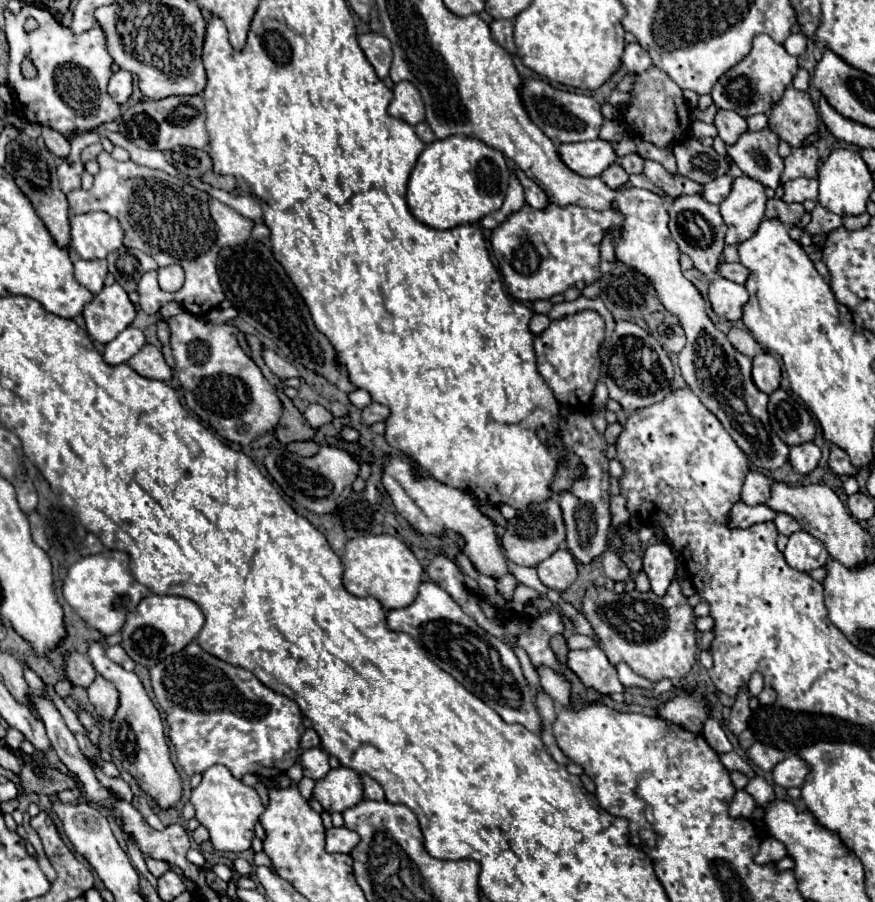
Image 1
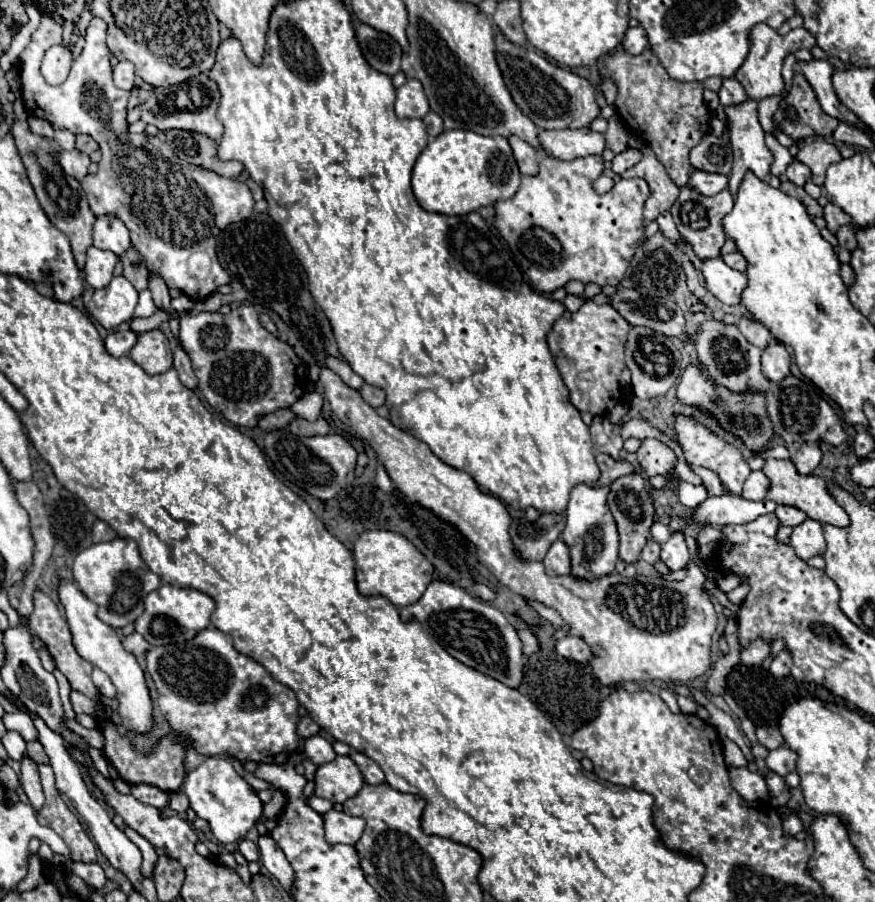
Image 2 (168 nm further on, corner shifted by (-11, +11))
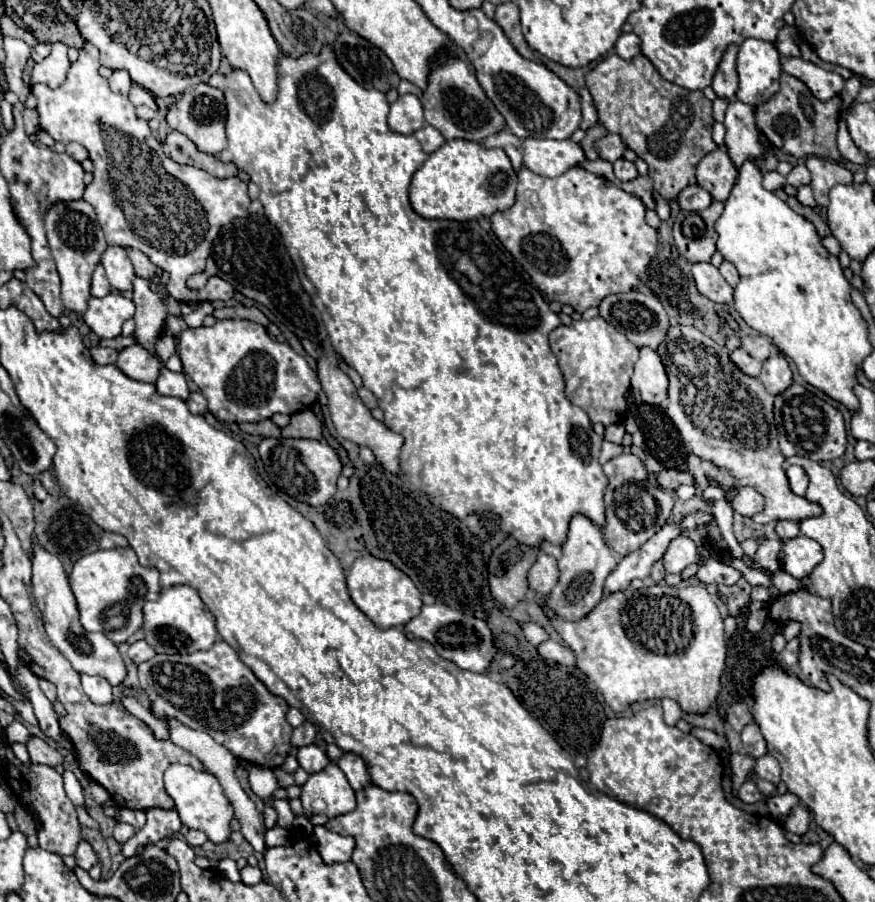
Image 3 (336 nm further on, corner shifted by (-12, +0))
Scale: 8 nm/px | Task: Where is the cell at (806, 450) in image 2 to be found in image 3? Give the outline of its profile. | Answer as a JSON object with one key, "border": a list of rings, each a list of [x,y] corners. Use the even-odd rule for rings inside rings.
{"border":[[[790,466],[786,470],[786,476],[788,476],[788,482],[790,482],[790,490],[798,496],[804,496],[806,488],[808,488],[808,476],[806,472],[800,468],[800,466]]]}

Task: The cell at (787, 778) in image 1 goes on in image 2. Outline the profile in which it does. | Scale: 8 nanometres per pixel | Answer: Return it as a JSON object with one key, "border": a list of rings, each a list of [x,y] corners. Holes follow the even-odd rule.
{"border":[[[779,747],[775,751],[769,751],[769,757],[765,759],[767,767],[781,777],[795,771],[795,761],[797,761],[795,753],[791,753],[791,749],[787,749],[787,747]]]}

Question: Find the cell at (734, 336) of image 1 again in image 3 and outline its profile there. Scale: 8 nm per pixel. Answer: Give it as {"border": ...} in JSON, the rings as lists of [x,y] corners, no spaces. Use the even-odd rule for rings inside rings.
{"border":[[[746,336],[742,338],[742,348],[756,360],[766,360],[770,356],[772,342],[766,336]]]}

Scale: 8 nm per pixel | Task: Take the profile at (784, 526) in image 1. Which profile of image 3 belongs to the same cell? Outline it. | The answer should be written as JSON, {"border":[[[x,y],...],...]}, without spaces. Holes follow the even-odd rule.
{"border":[[[780,520],[778,524],[776,524],[776,534],[778,534],[778,538],[780,540],[790,540],[790,538],[796,538],[798,534],[800,534],[800,530],[798,530],[798,524],[796,522],[790,522],[790,520]]]}

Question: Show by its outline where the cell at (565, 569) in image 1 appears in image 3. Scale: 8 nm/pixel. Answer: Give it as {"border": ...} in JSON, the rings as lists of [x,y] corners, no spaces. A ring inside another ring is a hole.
{"border":[[[538,552],[536,562],[532,564],[532,568],[528,570],[528,586],[532,592],[546,596],[554,584],[558,580],[558,566],[556,566],[556,558]]]}

